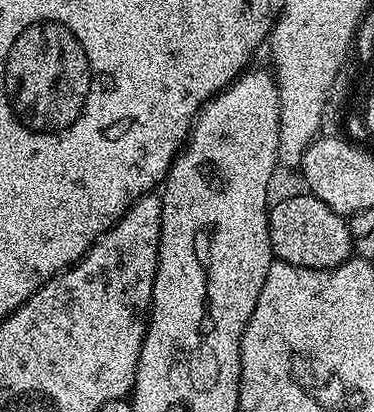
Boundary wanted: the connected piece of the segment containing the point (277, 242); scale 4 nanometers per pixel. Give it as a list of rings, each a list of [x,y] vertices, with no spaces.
[[[312,194],[290,195],[269,208],[270,240],[275,260],[312,267],[315,271],[328,271],[340,267],[351,258],[354,246],[350,240],[350,224],[343,216],[337,215],[324,201]]]

